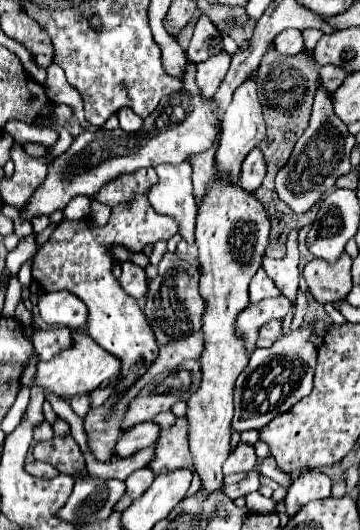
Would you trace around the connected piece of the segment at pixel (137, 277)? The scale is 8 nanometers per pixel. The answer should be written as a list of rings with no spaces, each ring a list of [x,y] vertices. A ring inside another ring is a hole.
[[[131,260],[121,262],[121,268],[123,268],[123,274],[121,274],[121,278],[119,278],[121,288],[123,288],[129,296],[133,296],[133,298],[145,296],[145,292],[147,292],[145,270],[139,268],[137,264],[133,264]]]

